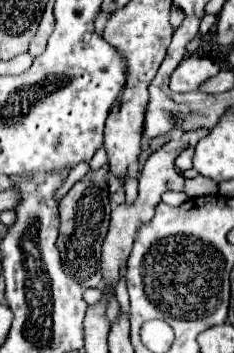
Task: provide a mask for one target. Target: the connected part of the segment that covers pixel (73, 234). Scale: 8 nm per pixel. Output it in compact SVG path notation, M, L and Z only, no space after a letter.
M104 165L98 171L86 173L60 201L60 237L58 237L58 249L64 261L64 271L68 277L74 277L80 285L98 287L102 281L102 267L100 267L100 255L102 255L102 241L108 231L110 223L110 199L106 191L106 177L108 177L108 165Z

